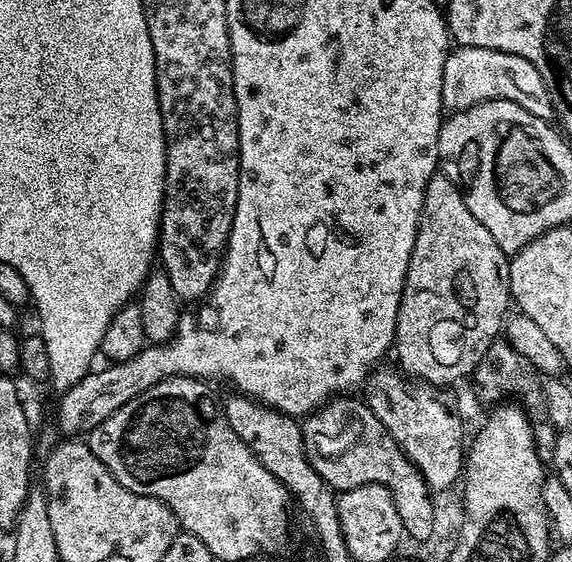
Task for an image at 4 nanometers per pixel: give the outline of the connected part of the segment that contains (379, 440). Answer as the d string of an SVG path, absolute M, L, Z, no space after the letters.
M334 397L303 420L301 431L308 460L337 493L361 485L382 485L394 497L394 507L402 519L405 534L416 543L429 542L436 527L436 513L428 483L367 402L352 398L356 397Z

